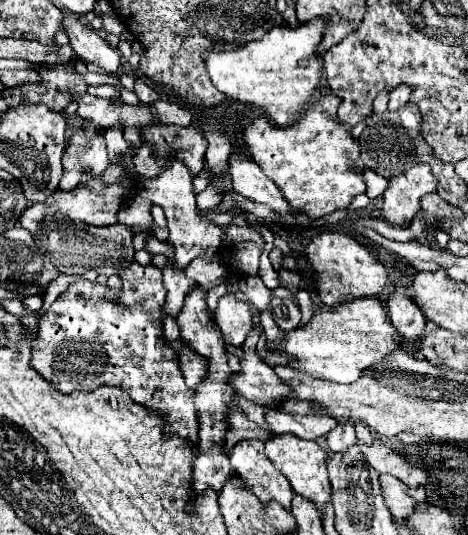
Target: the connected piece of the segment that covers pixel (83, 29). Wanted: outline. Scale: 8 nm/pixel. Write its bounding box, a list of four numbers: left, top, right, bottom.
[62,16,120,74]

